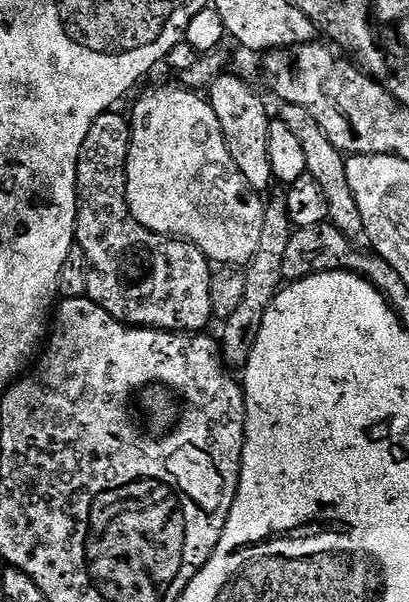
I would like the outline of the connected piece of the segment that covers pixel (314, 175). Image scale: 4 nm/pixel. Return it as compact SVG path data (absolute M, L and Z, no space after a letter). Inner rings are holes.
M291 103L281 108L280 122L288 125L292 133L300 141L300 146L306 154L306 175L316 181L316 185L322 190L322 196L326 202L326 214L329 222L351 241L361 240L366 234L364 221L360 217L360 211L356 201L352 197L352 191L346 177L346 159L341 151L335 149L330 141L324 137L324 133L314 121L310 114Z

